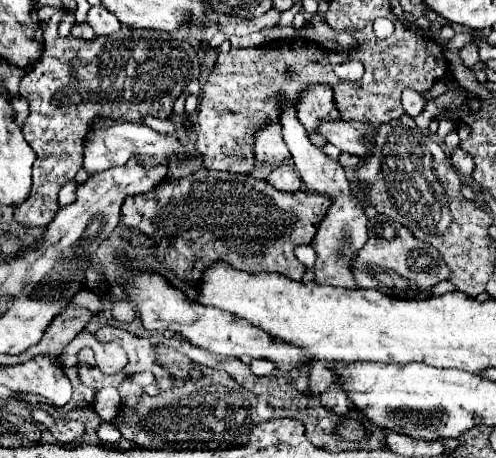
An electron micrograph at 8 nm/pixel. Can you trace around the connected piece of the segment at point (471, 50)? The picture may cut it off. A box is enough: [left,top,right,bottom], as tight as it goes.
[460,45,480,67]

